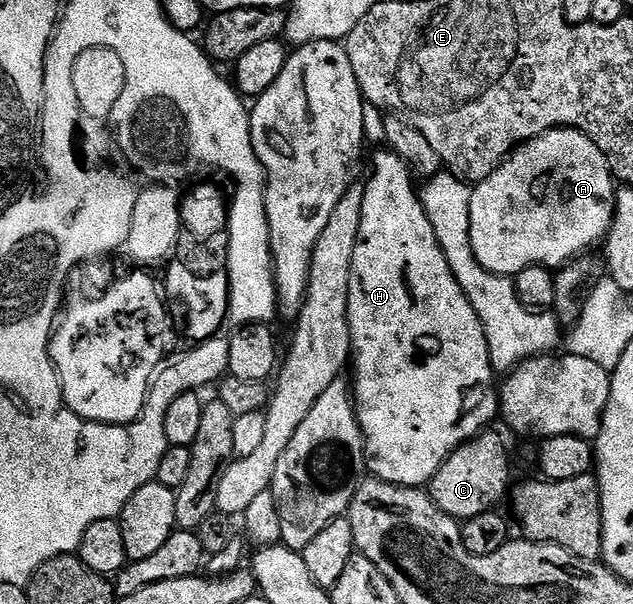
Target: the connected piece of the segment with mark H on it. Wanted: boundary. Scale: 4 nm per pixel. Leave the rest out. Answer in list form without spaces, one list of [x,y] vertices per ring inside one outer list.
[[[393,151],[378,153],[374,157],[374,174],[370,182],[365,182],[362,190],[362,218],[360,219],[360,235],[356,243],[356,255],[352,255],[352,279],[348,291],[348,327],[350,328],[350,352],[352,369],[354,365],[354,381],[352,380],[352,400],[354,411],[358,414],[358,422],[362,428],[362,438],[366,444],[366,468],[379,481],[387,481],[393,485],[411,487],[429,486],[432,475],[440,471],[440,467],[465,441],[471,441],[483,432],[500,413],[500,389],[494,380],[496,374],[490,362],[488,339],[484,335],[484,327],[472,307],[468,303],[468,295],[456,283],[456,275],[452,275],[452,267],[448,267],[448,259],[444,259],[444,251],[436,239],[436,231],[432,231],[432,223],[422,206],[422,198],[416,192],[412,180],[412,170],[406,162],[398,158]]]

